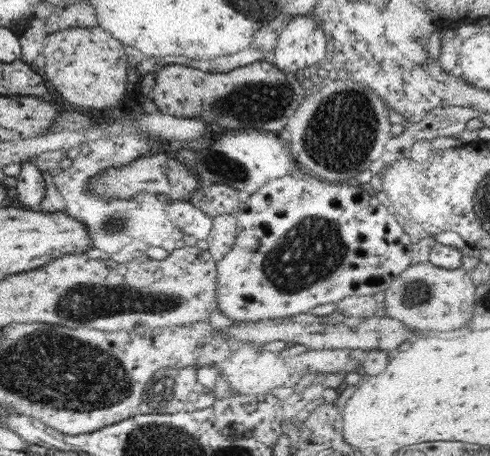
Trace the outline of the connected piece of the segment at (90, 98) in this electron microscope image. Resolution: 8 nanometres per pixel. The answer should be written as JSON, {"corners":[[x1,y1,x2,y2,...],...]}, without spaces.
{"corners":[[69,28,49,34,43,44,32,44,33,56,45,54,45,78,57,90,54,92,68,107,86,110,106,110,117,106,127,90,127,54,123,46,101,28]]}

